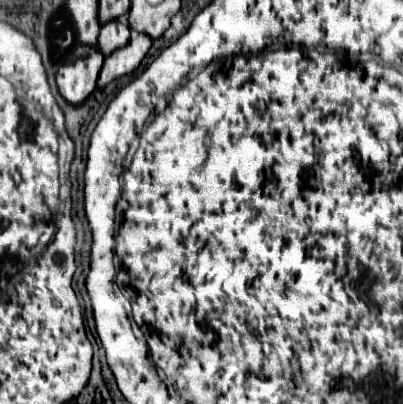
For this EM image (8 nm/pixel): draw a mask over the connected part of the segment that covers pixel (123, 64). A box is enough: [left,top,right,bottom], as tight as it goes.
[97,32,153,88]

